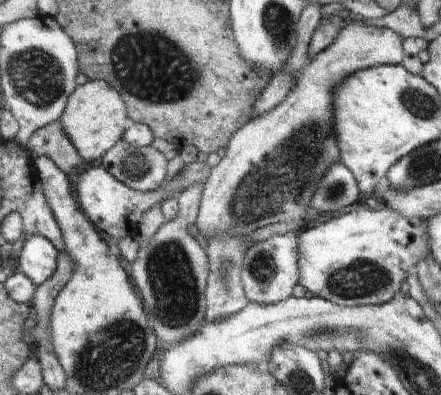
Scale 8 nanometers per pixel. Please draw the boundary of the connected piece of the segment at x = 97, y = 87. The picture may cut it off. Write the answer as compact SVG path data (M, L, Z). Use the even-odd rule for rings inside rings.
M101 79L87 81L70 95L69 104L60 119L64 133L70 138L84 162L95 162L119 143L127 128L125 101L121 94Z

